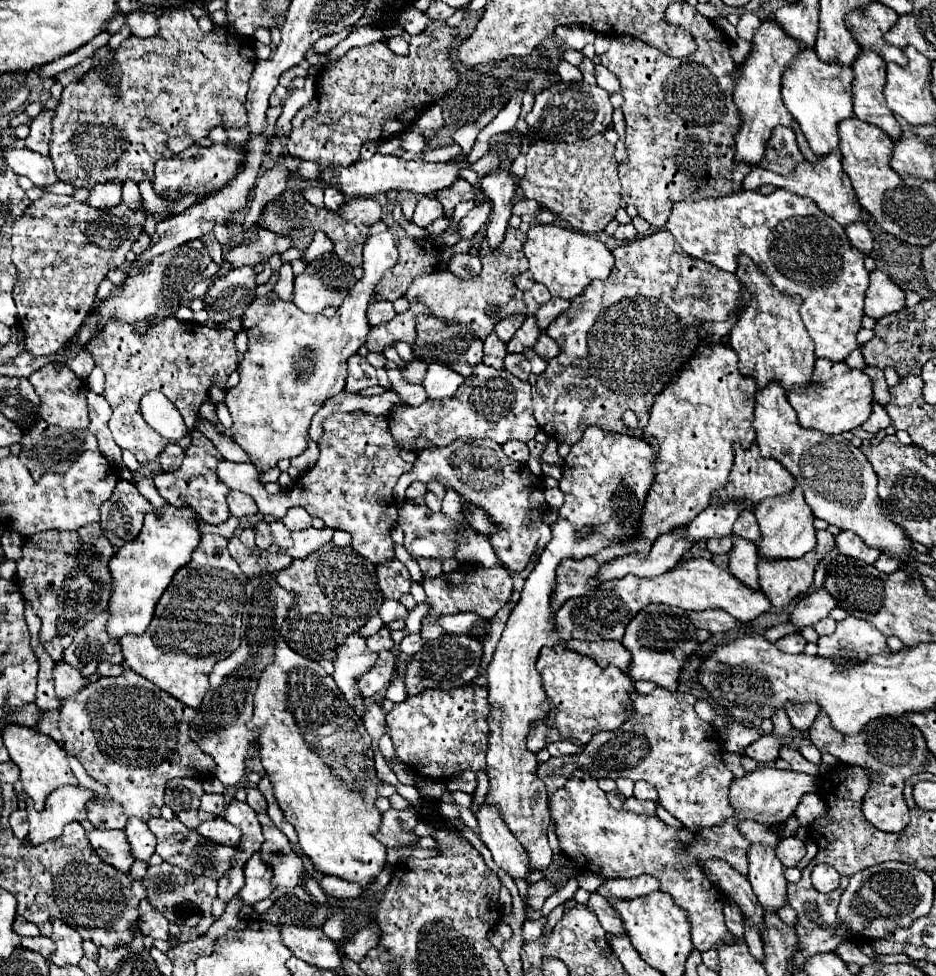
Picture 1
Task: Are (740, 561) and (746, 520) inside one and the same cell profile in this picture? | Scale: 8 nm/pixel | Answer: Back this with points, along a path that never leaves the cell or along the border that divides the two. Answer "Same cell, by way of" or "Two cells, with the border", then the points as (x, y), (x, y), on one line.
Two cells, with the border (732, 535), (739, 535), (741, 538), (746, 538), (748, 541), (755, 543)

